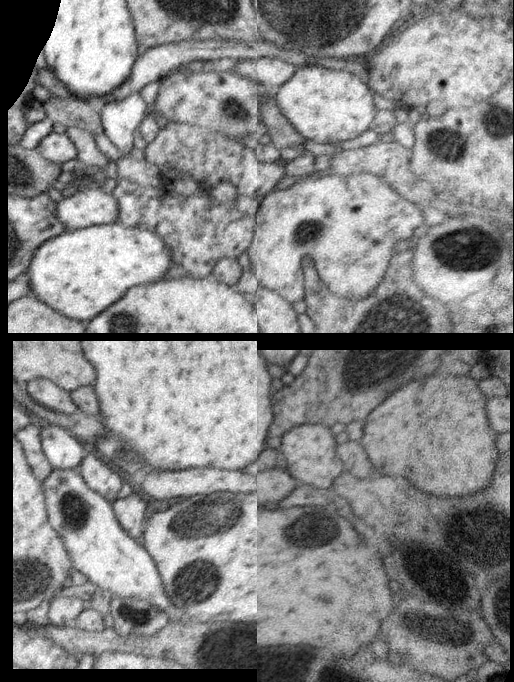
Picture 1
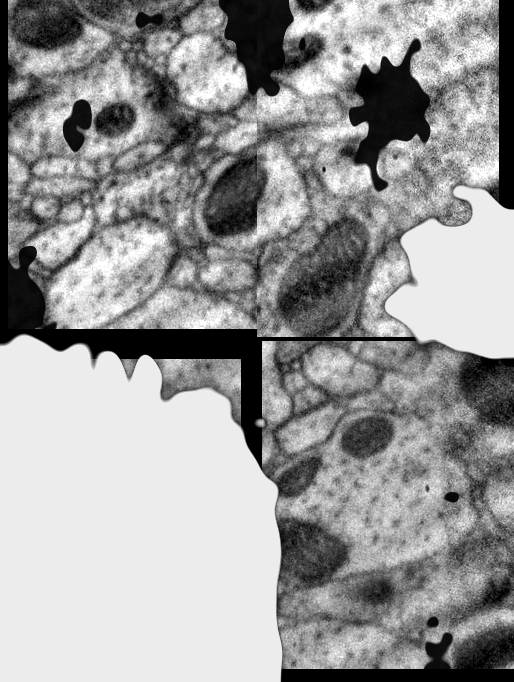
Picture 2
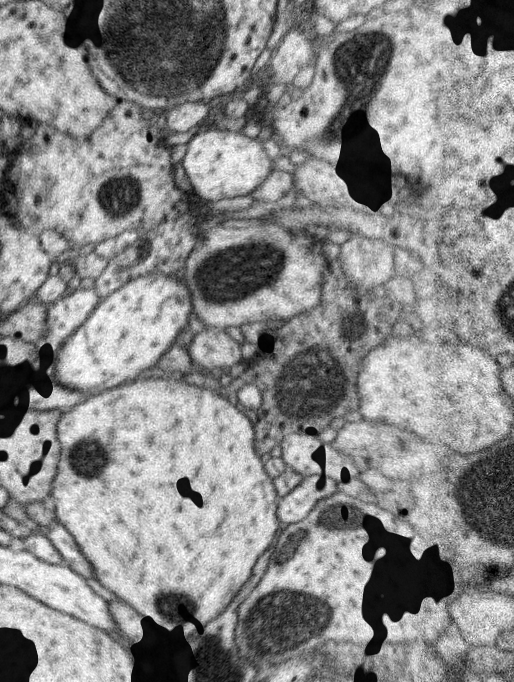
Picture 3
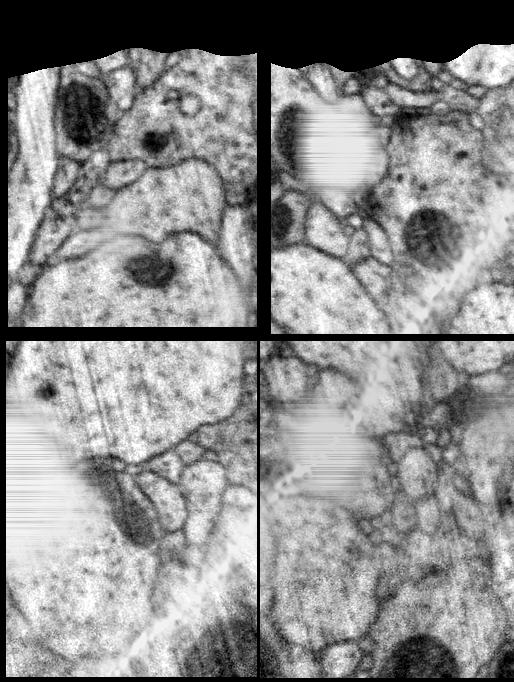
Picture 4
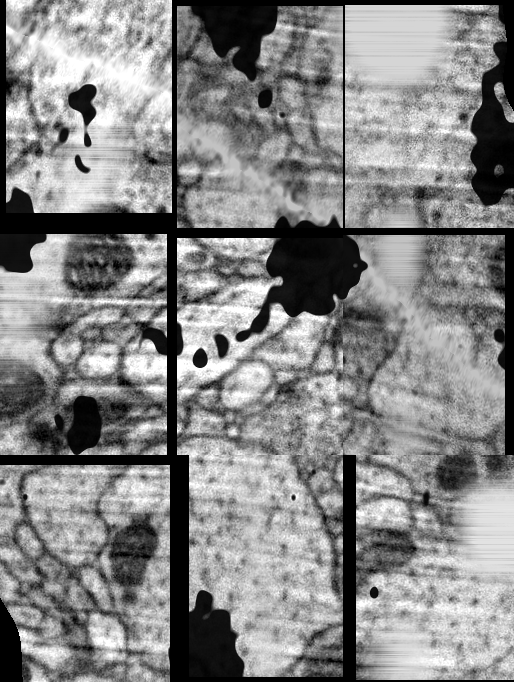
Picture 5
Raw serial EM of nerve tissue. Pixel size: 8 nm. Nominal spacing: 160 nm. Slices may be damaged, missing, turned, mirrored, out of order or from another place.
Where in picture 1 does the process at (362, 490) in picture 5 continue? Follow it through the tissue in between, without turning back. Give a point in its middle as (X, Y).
(310, 449)

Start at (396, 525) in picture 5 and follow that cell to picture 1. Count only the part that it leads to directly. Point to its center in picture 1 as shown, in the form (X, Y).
(192, 482)

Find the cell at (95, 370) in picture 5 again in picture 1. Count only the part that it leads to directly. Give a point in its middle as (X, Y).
(86, 206)

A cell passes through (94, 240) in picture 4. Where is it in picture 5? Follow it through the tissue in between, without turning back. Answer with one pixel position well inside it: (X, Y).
(91, 578)

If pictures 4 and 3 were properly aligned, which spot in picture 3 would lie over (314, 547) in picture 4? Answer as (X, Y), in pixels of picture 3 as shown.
(401, 392)

